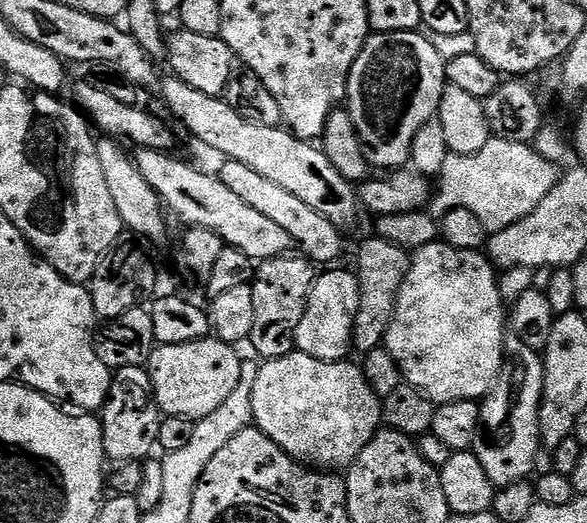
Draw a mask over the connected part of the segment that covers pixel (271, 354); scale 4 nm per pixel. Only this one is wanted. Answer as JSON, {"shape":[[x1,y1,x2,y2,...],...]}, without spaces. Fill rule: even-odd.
{"shape":[[283,255,257,262,252,273,254,318,248,345,259,353,257,354,259,358,271,361,295,352,294,332,304,313,315,276,315,266,301,255]]}

